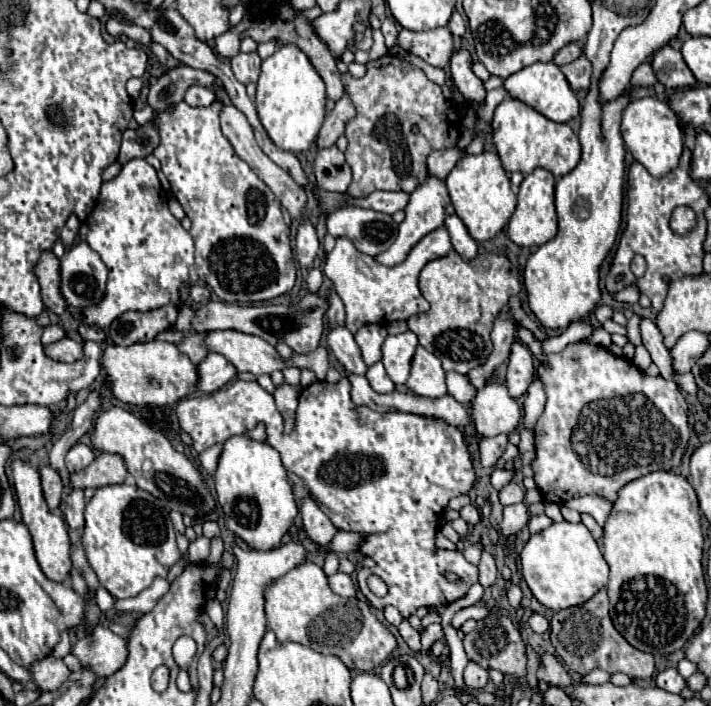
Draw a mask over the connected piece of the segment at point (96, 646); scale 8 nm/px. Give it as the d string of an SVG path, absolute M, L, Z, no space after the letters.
M98 625L88 637L82 637L72 653L80 659L82 669L92 671L98 679L116 673L126 661L126 641L110 629Z

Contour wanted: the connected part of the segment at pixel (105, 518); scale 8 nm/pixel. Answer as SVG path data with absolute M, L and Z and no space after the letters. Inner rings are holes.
M106 485L96 489L94 497L86 503L86 527L82 533L82 545L88 557L90 567L94 569L100 585L114 597L114 599L128 599L138 595L140 591L148 589L154 581L156 575L166 577L168 569L178 561L180 551L176 545L176 537L174 537L174 527L172 521L168 517L168 509L162 507L162 503L134 487L134 485Z

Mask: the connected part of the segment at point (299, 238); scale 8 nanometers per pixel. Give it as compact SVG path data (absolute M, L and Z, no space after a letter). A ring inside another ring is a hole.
M302 217L298 223L298 231L296 231L296 257L302 267L308 267L314 263L318 247L320 243L318 243L312 221L308 217Z

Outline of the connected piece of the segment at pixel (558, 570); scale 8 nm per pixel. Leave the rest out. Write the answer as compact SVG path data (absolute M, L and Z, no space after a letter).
M552 523L542 533L532 535L520 553L520 563L522 577L532 595L552 611L586 603L600 589L598 581L608 579L608 563L604 561L598 543L582 523Z

